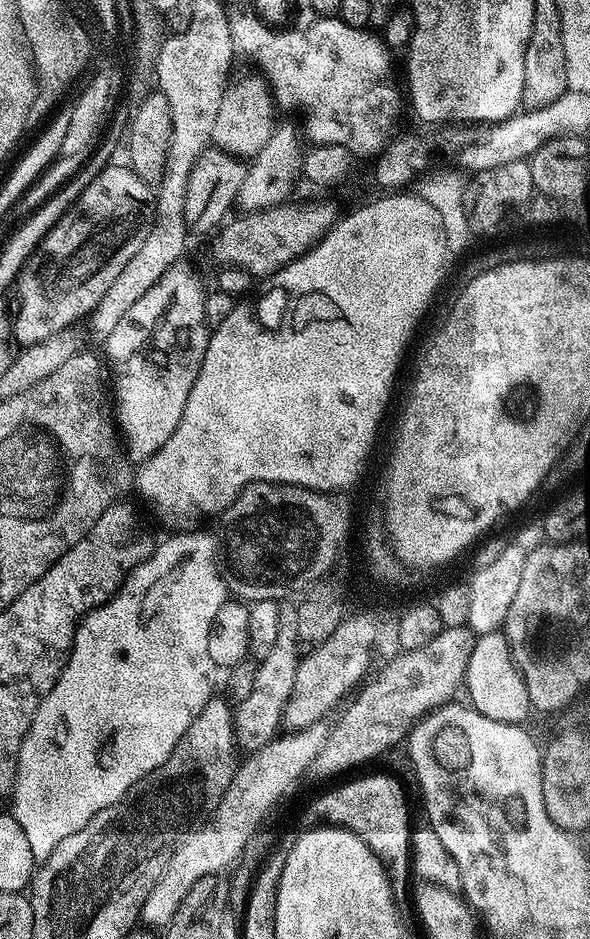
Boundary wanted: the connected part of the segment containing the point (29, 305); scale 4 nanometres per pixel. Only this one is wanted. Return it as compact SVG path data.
M129 166L126 170L126 174L128 174L128 194L130 194L130 198L134 200L134 204L138 204L140 200L148 200L150 198L150 212L146 212L144 208L140 208L140 212L134 212L132 214L132 218L126 218L124 214L126 212L110 212L108 208L106 208L106 212L102 212L102 214L92 214L90 210L84 210L80 204L75 201L72 203L69 210L72 211L72 214L80 220L80 222L84 222L86 224L86 234L84 234L84 238L80 240L80 244L66 256L66 258L62 258L62 260L54 260L54 262L58 262L54 268L56 268L56 274L54 274L54 268L50 268L48 272L44 272L44 268L42 266L46 266L46 260L44 260L44 264L42 264L42 245L38 245L35 252L32 253L31 256L28 257L28 261L25 262L24 267L20 269L20 274L18 279L14 284L14 293L16 292L16 296L20 301L16 304L16 312L14 308L14 319L12 322L12 335L14 337L15 343L20 343L20 346L31 346L33 344L37 344L38 342L46 342L46 338L50 338L54 334L58 334L62 330L66 330L67 328L71 328L73 326L79 325L81 322L80 319L87 317L95 308L98 306L98 302L102 302L102 294L106 294L106 290L110 290L111 284L114 282L114 278L118 278L118 274L121 270L126 266L126 262L130 262L130 258L134 258L134 253L138 251L138 249L142 246L142 242L146 242L146 234L150 234L150 230L152 229L153 224L156 223L156 197L154 195L153 185L146 183L142 178L138 178L138 174L131 166Z

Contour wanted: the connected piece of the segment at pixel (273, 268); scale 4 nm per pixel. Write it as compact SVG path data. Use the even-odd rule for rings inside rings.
M324 200L314 204L291 204L253 211L249 214L240 214L242 216L238 217L237 220L229 219L216 234L220 236L213 235L211 237L211 239L213 238L213 258L221 260L219 263L224 266L245 268L254 278L267 278L273 276L278 270L282 270L290 262L297 260L298 257L304 256L336 224L338 213L336 213L334 205L327 204Z

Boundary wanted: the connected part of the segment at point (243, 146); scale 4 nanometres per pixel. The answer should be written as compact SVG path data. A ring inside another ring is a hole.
M263 75L240 76L225 87L222 102L218 102L218 114L214 117L212 144L231 156L251 158L266 146L270 134L278 123L278 109ZM277 115L277 116L276 116Z

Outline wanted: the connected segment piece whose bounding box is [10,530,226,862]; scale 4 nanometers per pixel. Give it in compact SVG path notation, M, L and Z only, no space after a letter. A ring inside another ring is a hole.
M184 530L179 534L172 534L169 540L164 540L155 545L152 554L144 561L120 585L116 595L108 599L88 612L83 620L76 625L76 637L72 640L72 650L68 653L68 661L60 671L56 684L44 696L44 701L38 706L38 710L32 716L32 724L24 735L24 741L20 743L20 751L16 753L16 776L12 782L10 801L12 808L10 815L22 826L22 834L26 836L26 842L30 844L32 859L43 862L48 855L62 842L62 838L70 838L74 830L82 830L98 810L102 810L111 804L119 804L124 795L146 774L150 774L174 750L176 743L182 738L182 734L190 726L192 719L200 713L200 707L209 699L208 692L208 668L210 661L206 654L206 640L208 627L212 624L212 618L218 606L226 603L226 589L221 581L217 561L214 559L214 540L204 532L197 530Z

